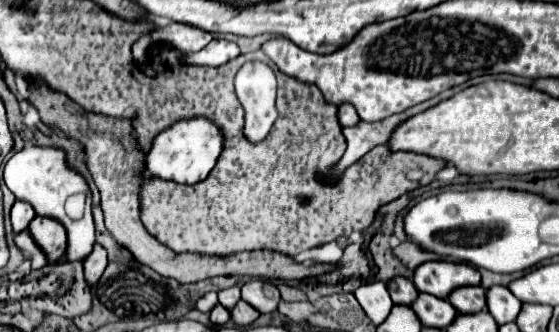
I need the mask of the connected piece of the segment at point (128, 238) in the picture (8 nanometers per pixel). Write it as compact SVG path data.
M43 84L29 86L29 100L39 110L41 120L65 132L67 138L77 140L85 150L85 164L93 176L101 192L101 208L105 214L105 226L117 240L117 244L129 248L139 264L145 264L159 272L161 276L175 278L183 284L199 282L213 276L251 276L251 278L265 278L265 280L301 280L307 276L315 276L319 272L327 272L327 264L295 264L291 258L271 252L271 250L257 250L249 256L203 256L203 254L175 254L171 248L157 242L143 226L139 218L139 178L135 178L135 170L143 164L143 154L131 136L133 128L129 120L117 120L103 114L93 114L77 106L73 100L59 92L51 92Z

